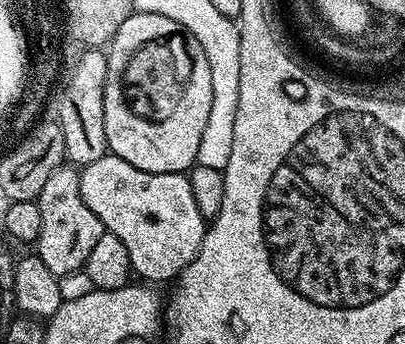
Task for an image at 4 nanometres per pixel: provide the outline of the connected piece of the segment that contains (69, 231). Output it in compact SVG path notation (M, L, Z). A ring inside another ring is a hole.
M61 166L49 174L45 186L41 186L37 203L41 210L41 234L37 241L37 254L49 270L57 277L73 274L83 269L93 246L100 240L104 226L101 218L85 206L81 198L80 169L75 166Z

